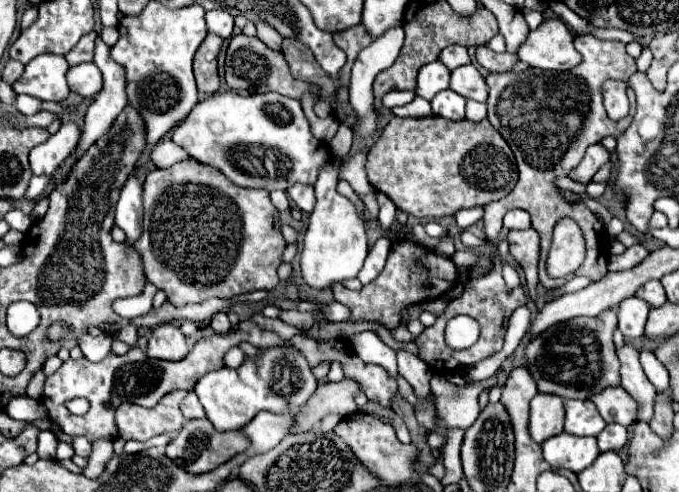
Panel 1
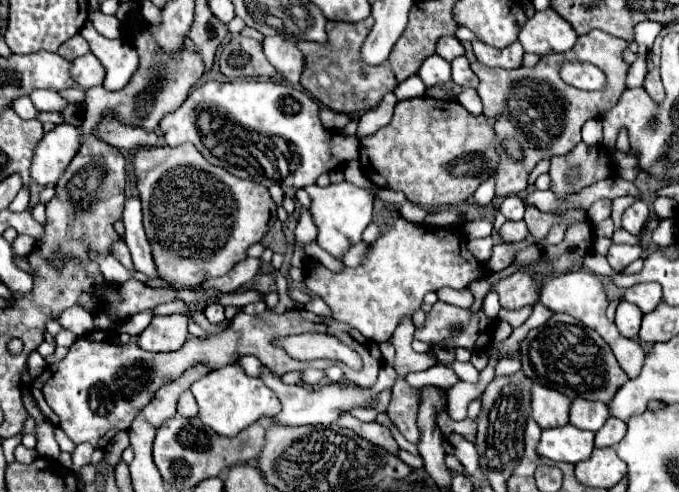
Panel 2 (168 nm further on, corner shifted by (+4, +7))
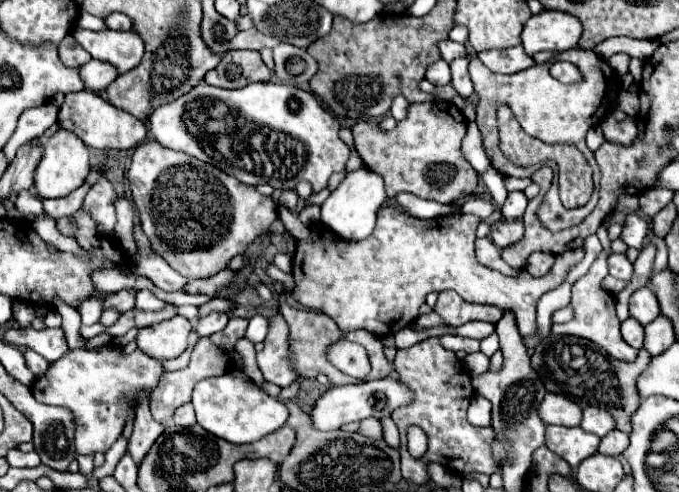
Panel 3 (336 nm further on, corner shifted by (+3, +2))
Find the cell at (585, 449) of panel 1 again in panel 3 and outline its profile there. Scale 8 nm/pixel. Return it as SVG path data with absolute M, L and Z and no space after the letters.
M548 425L546 429L546 447L560 455L564 461L568 461L572 467L582 463L586 457L594 455L598 451L600 437L586 433L580 427L568 429L558 425Z

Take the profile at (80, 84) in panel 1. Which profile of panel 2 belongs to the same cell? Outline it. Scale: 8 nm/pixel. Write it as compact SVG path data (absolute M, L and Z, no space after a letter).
M89 52L81 58L77 58L71 66L71 78L83 88L89 90L93 86L101 86L103 78L105 78L105 70L101 66L101 62Z

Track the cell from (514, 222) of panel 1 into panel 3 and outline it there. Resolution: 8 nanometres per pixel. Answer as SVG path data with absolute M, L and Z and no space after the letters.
M510 191L508 199L502 205L502 215L506 219L520 219L526 211L526 205L528 205L528 199L522 191Z

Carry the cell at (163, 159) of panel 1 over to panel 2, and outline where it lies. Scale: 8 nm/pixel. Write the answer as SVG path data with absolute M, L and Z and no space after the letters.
M107 114L97 128L97 136L107 144L119 150L135 150L135 148L151 148L157 146L159 136L155 132L145 132L143 128L123 126L115 116Z

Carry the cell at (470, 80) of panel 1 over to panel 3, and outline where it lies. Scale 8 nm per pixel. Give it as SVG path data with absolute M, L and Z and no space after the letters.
M456 59L450 63L452 69L452 87L458 91L458 95L462 97L470 97L474 93L470 75L468 75L468 59Z

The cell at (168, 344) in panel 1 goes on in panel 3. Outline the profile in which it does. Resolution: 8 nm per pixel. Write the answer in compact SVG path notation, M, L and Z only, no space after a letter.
M176 315L158 325L140 329L140 333L136 335L136 345L148 357L154 357L158 361L176 359L188 347L186 339L190 331L192 331L190 321L186 317Z

